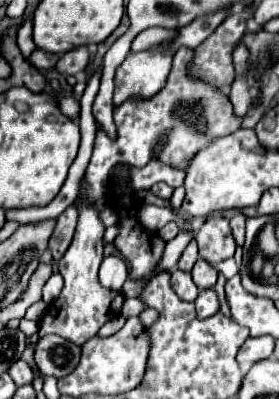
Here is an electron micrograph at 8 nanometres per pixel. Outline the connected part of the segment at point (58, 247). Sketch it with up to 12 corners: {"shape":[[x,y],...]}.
{"shape":[[68,207],[56,219],[48,248],[59,261],[72,243],[78,211]]}

